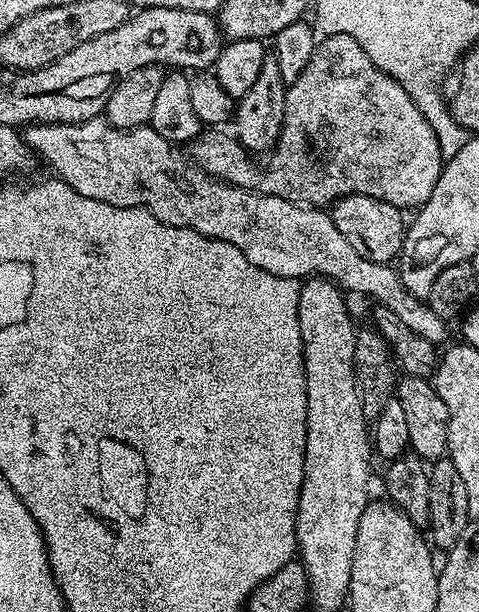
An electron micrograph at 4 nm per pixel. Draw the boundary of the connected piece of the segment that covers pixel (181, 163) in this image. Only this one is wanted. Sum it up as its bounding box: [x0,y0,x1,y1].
[23,116,447,343]

